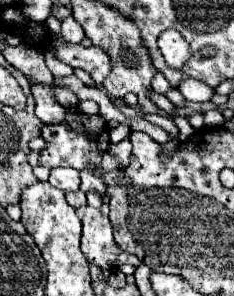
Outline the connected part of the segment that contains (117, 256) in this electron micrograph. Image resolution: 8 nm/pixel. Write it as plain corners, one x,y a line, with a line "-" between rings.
83,205
77,209
77,217
83,223
81,251
91,265
97,265
97,267
109,269
109,271
121,267
123,263
139,267
141,261
135,255
125,253
115,245
111,223
107,217
103,217
99,213
99,209

